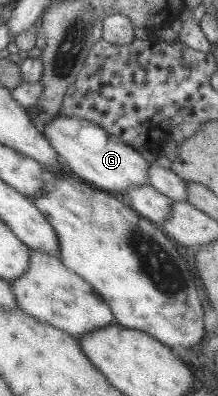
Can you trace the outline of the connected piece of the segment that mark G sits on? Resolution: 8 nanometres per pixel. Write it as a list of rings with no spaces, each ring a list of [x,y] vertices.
[[[57,115],[44,127],[44,135],[61,157],[65,173],[79,175],[103,191],[125,191],[133,185],[149,185],[149,165],[147,159],[123,142],[119,137],[111,136],[100,125],[75,117]]]

